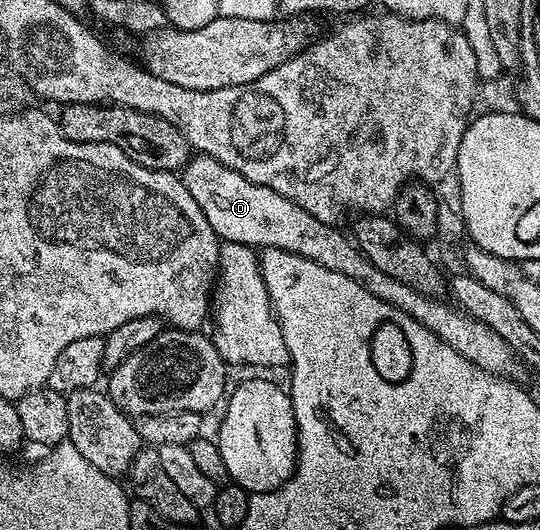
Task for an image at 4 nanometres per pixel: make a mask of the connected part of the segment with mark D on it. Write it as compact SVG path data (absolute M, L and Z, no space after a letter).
M206 153L191 156L180 173L184 187L188 187L188 195L196 199L200 211L204 211L204 219L212 223L212 231L222 241L244 243L251 247L263 249L283 249L289 253L300 255L304 259L312 259L312 263L320 263L320 267L328 267L328 271L340 271L348 279L352 279L360 287L364 287L383 306L391 305L399 309L409 320L415 321L421 328L435 333L440 340L448 343L459 358L471 361L475 370L483 369L491 373L494 379L514 379L524 370L524 363L504 343L492 327L480 323L469 313L444 305L444 301L433 297L425 297L420 291L400 283L400 279L392 279L392 275L384 275L358 250L349 236L341 233L338 225L320 223L316 215L308 215L304 207L292 203L284 195L264 187L260 183L252 183L252 179L244 179L240 171L232 171L232 167L224 167L216 159Z

